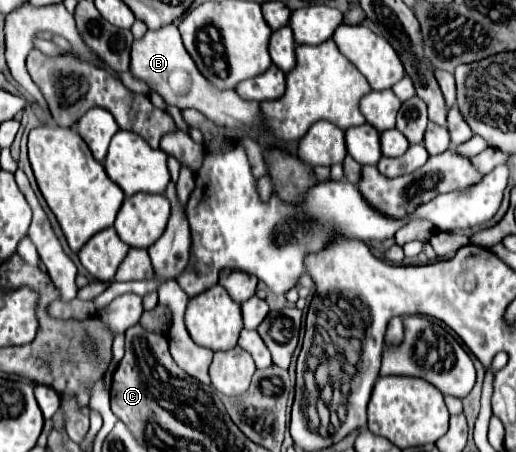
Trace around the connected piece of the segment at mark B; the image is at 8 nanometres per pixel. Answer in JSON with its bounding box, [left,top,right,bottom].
[129,24,261,134]

